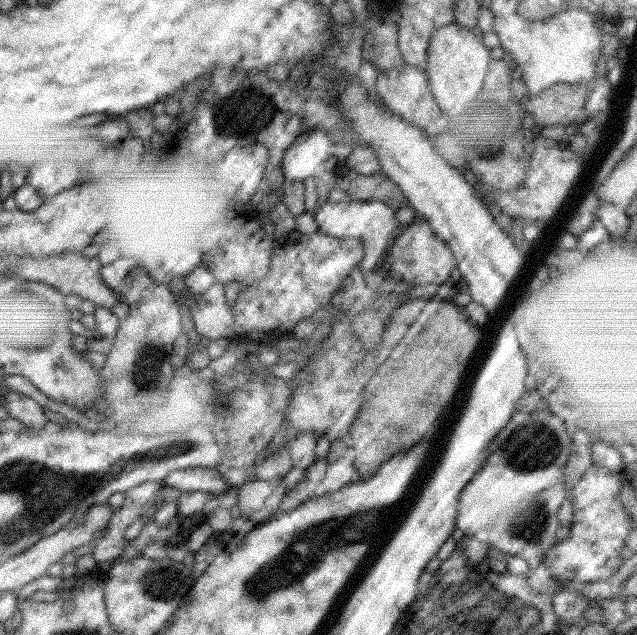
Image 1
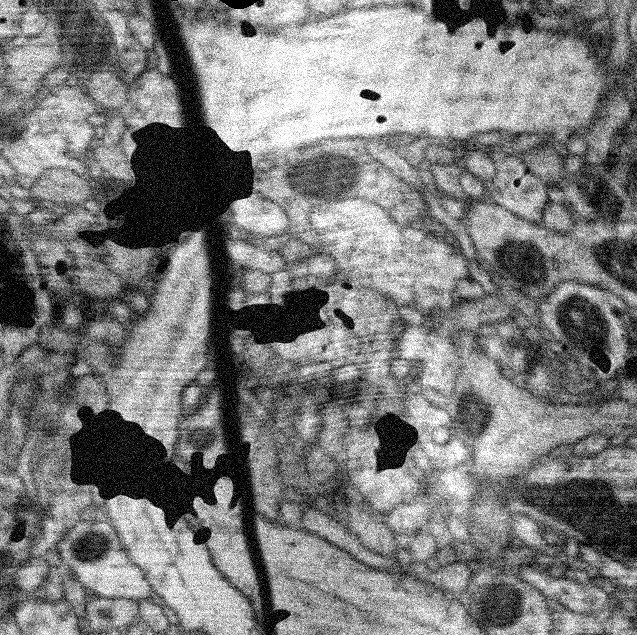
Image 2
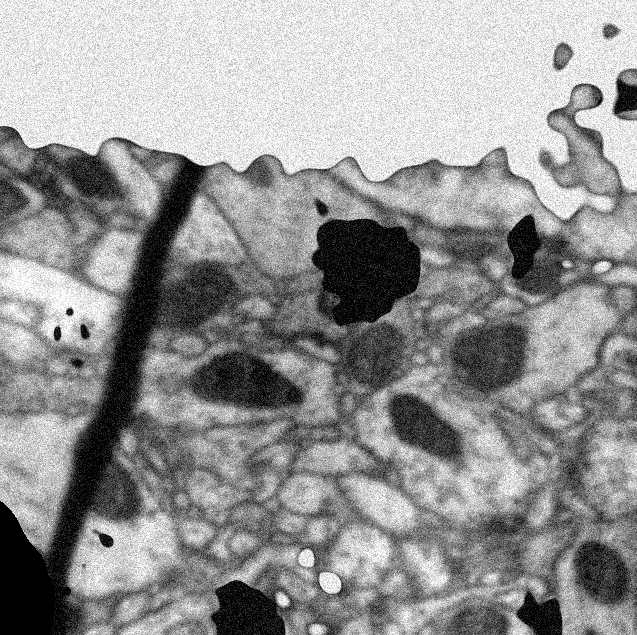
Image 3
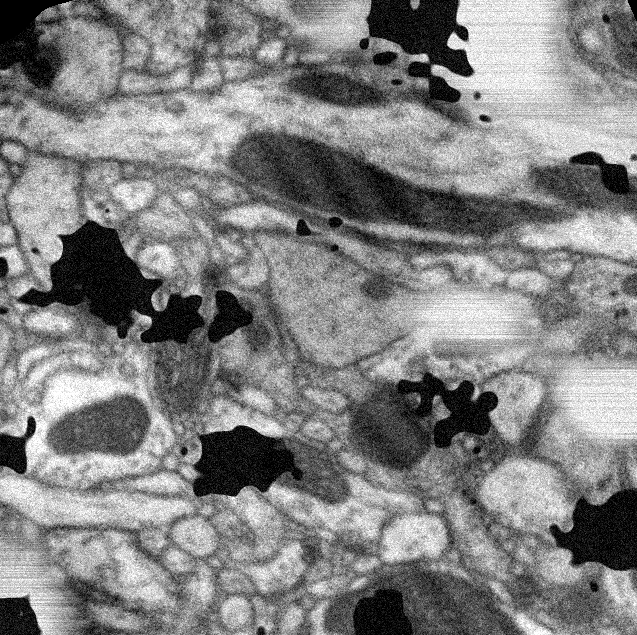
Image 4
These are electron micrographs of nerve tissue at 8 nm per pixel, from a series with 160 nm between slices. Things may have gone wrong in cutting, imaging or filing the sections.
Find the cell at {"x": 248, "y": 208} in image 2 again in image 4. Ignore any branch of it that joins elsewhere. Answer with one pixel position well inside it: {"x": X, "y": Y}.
{"x": 405, "y": 539}

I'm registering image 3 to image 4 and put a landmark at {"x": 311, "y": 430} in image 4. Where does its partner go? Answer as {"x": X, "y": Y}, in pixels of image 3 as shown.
{"x": 241, "y": 338}

